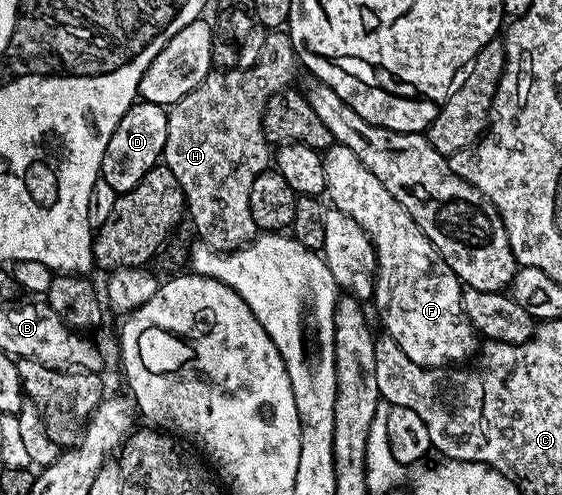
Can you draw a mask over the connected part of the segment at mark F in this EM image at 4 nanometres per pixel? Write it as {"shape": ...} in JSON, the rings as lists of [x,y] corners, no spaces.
{"shape":[[[331,143],[322,161],[329,203],[366,231],[378,259],[372,305],[378,311],[381,331],[396,342],[412,362],[425,368],[446,368],[457,365],[454,364],[457,360],[473,357],[480,340],[462,309],[464,285],[448,262],[440,258],[436,246],[428,242],[420,226],[412,222],[408,210],[384,190],[384,182],[380,182],[348,146]]]}

